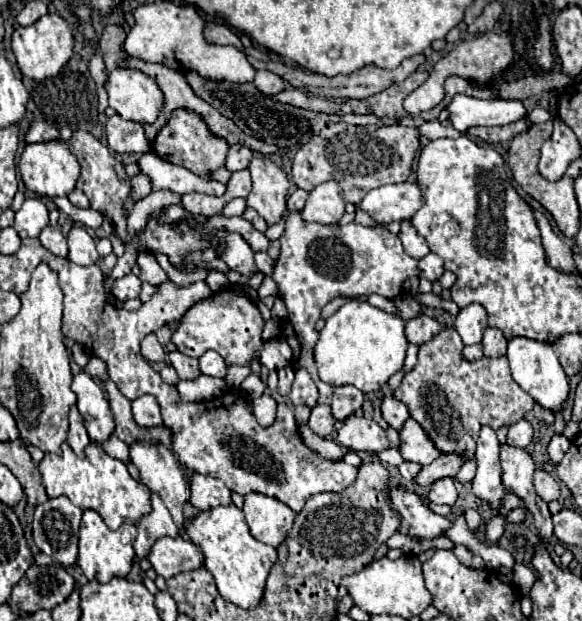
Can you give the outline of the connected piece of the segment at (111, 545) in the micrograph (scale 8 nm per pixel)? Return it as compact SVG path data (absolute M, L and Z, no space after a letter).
M84 510L82 526L80 526L80 554L78 554L78 566L82 568L84 576L88 580L108 582L110 578L126 578L132 570L134 560L134 540L136 540L136 526L124 524L118 530L110 530L100 514L94 510Z

